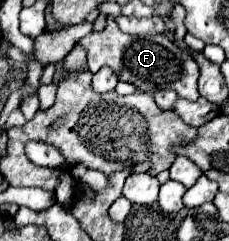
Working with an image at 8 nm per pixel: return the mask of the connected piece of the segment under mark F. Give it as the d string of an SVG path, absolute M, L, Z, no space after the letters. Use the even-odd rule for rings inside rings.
M114 18L108 20L108 26L104 28L104 32L100 34L88 34L80 40L80 44L86 48L88 52L88 70L92 74L96 74L102 66L108 66L114 70L114 74L118 76L118 80L126 80L126 82L132 82L138 90L142 92L154 92L156 88L172 88L178 92L180 98L186 98L186 100L198 100L198 76L200 76L200 70L198 70L198 64L194 58L190 58L188 54L184 54L178 46L174 46L166 36L162 34L156 34L156 36L130 36L130 34L124 34L116 24L114 24Z

